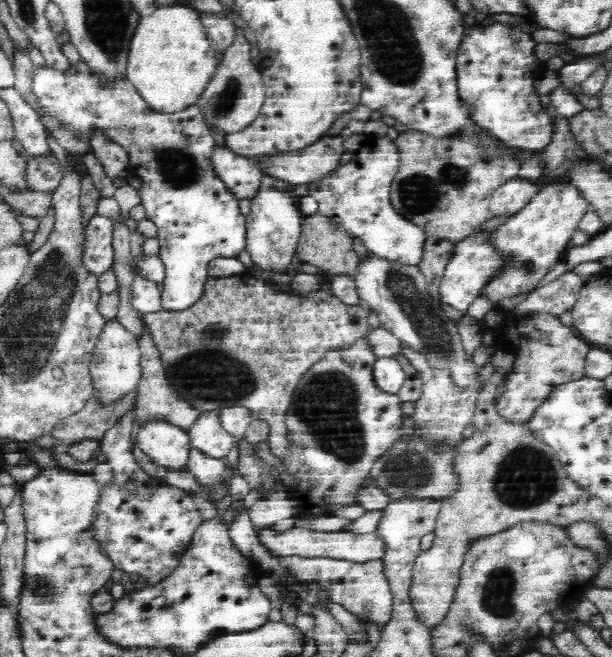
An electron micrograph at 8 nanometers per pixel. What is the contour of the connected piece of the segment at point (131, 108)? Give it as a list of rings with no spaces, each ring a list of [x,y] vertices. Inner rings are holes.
[[[80,57],[80,61],[76,66],[68,66],[66,70],[56,70],[55,68],[42,66],[42,68],[38,68],[38,70],[33,69],[32,70],[32,93],[34,93],[34,99],[38,99],[40,101],[40,104],[42,104],[42,108],[44,109],[45,114],[45,120],[47,123],[44,125],[43,121],[39,119],[38,114],[38,121],[42,123],[42,127],[44,127],[44,131],[46,129],[49,129],[54,132],[54,135],[58,138],[58,141],[56,144],[60,144],[62,148],[64,148],[65,152],[68,152],[68,156],[76,156],[78,160],[80,160],[84,155],[86,155],[88,152],[92,152],[91,150],[91,136],[95,134],[96,131],[100,131],[100,134],[106,135],[108,139],[112,140],[113,143],[119,144],[122,148],[124,148],[124,151],[128,153],[128,156],[130,156],[130,166],[132,166],[132,170],[136,172],[136,176],[140,178],[140,182],[142,182],[142,186],[140,186],[140,190],[136,190],[136,193],[138,193],[138,197],[140,197],[140,204],[144,206],[144,210],[146,210],[146,220],[150,220],[150,222],[154,222],[156,224],[156,228],[158,229],[158,243],[159,243],[159,258],[163,261],[164,267],[165,267],[165,280],[162,282],[164,284],[164,290],[162,290],[162,297],[161,297],[161,309],[164,311],[173,311],[173,312],[179,312],[182,309],[188,309],[190,306],[193,306],[200,298],[201,294],[204,291],[204,283],[209,278],[208,273],[208,264],[215,260],[216,258],[237,258],[240,255],[240,252],[245,250],[246,245],[246,225],[245,225],[245,215],[243,215],[240,212],[240,209],[238,207],[238,199],[226,189],[226,185],[222,182],[222,179],[216,174],[216,171],[213,169],[213,166],[211,165],[211,156],[213,153],[213,148],[215,147],[215,138],[212,136],[212,133],[208,131],[208,127],[206,127],[206,123],[204,123],[204,117],[202,117],[202,114],[200,114],[200,107],[197,106],[197,104],[194,104],[192,106],[189,106],[188,108],[185,108],[184,110],[181,110],[180,112],[173,112],[173,113],[164,113],[164,112],[156,112],[155,109],[151,108],[151,105],[145,101],[142,96],[140,96],[140,93],[136,90],[136,87],[127,79],[127,77],[124,76],[114,76],[114,77],[104,77],[99,76],[99,72],[95,72],[94,68],[91,68],[90,64],[87,64],[87,60],[84,60],[83,57]],[[59,124],[69,124],[69,133],[65,130],[60,130],[58,125]]]

